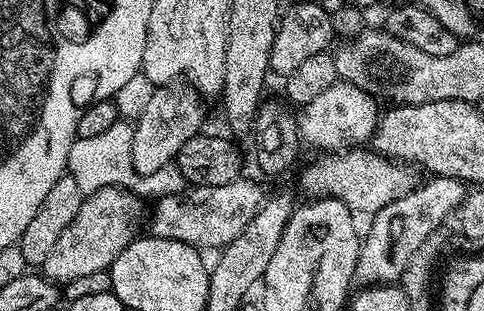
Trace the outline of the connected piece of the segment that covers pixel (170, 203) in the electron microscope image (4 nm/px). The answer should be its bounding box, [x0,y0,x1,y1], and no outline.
[151,180,266,251]

